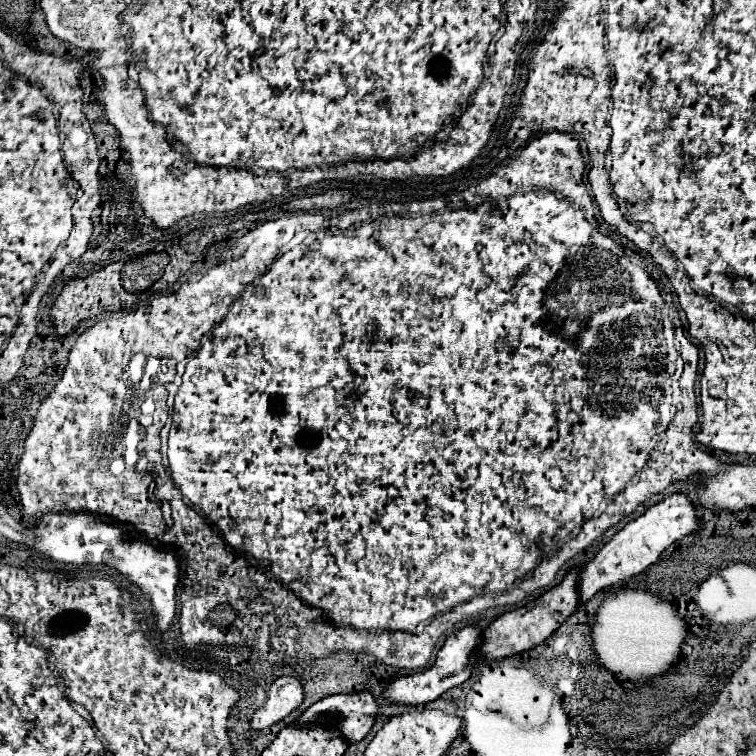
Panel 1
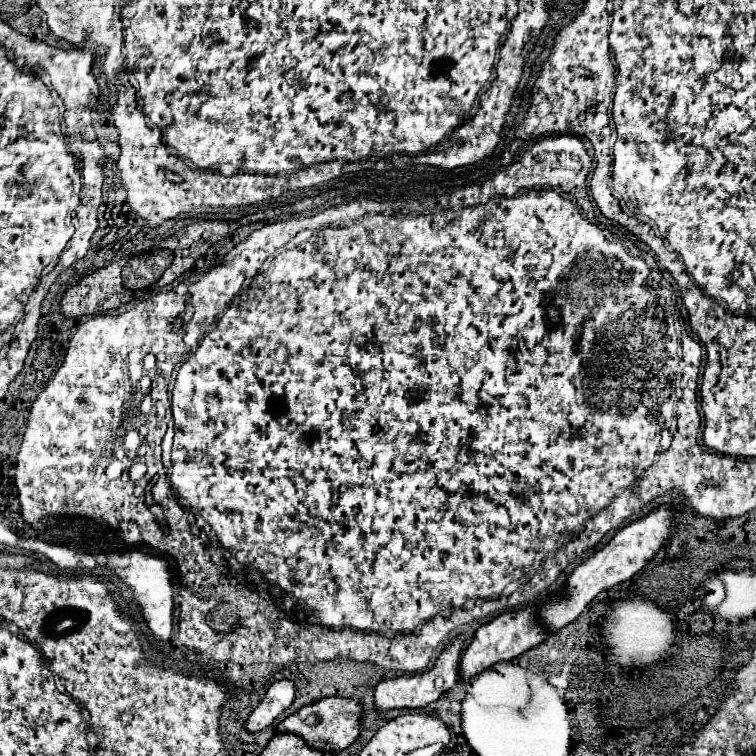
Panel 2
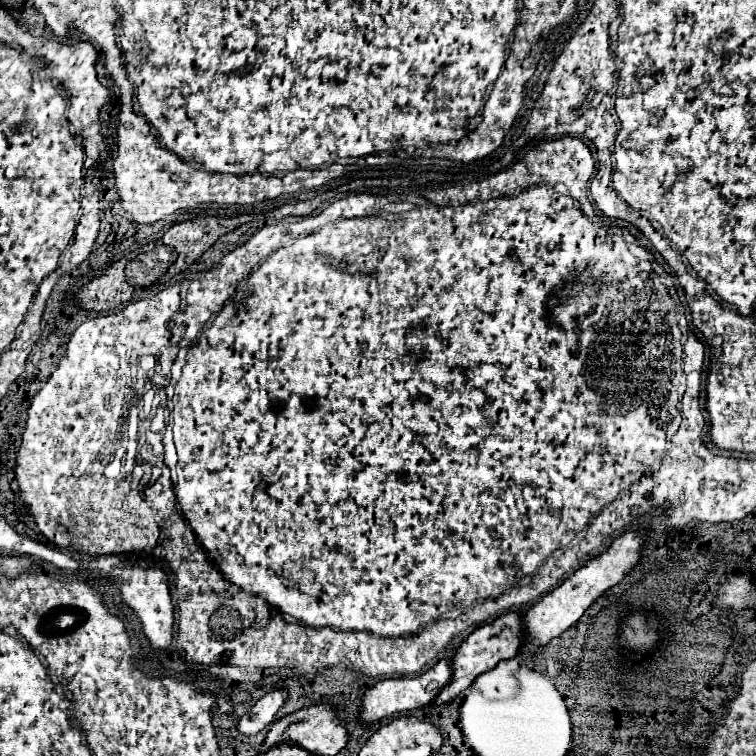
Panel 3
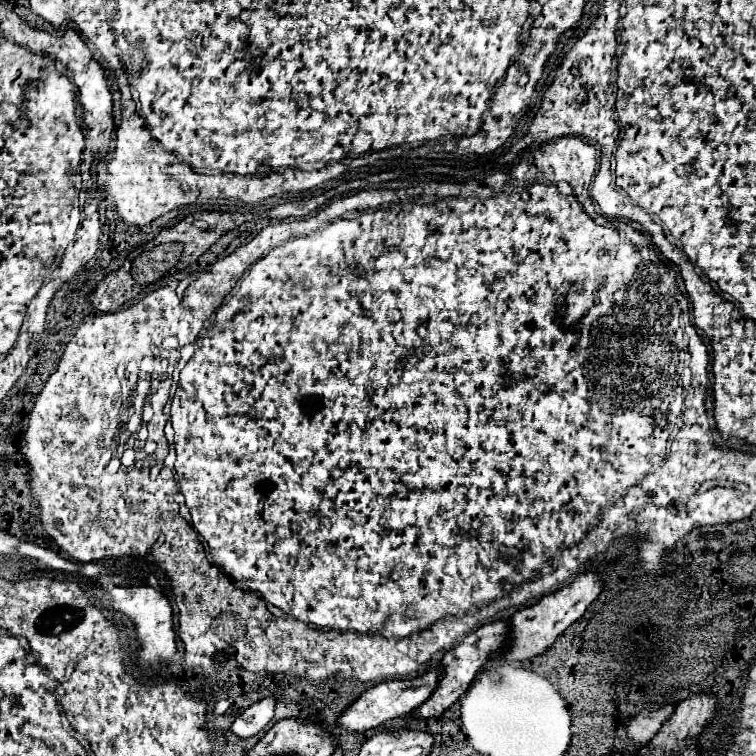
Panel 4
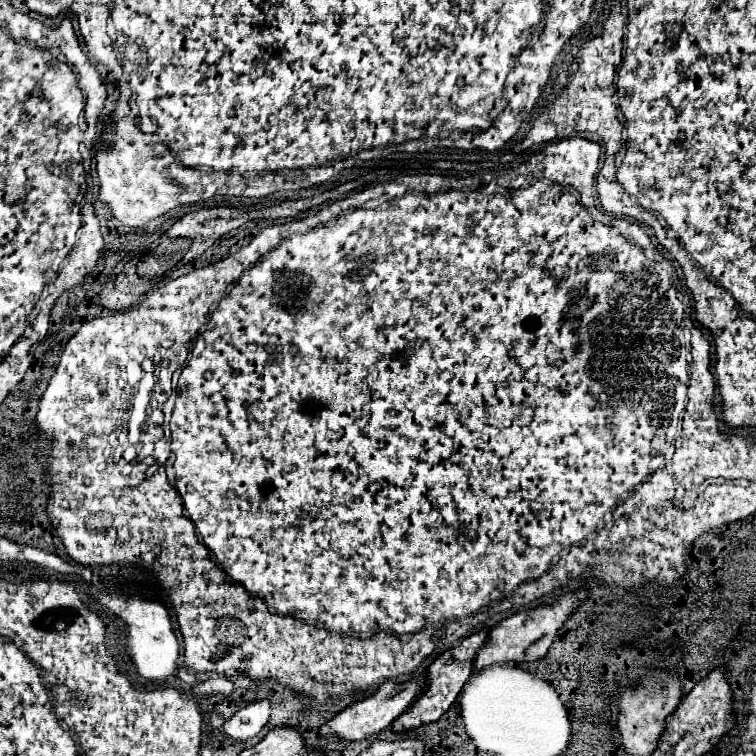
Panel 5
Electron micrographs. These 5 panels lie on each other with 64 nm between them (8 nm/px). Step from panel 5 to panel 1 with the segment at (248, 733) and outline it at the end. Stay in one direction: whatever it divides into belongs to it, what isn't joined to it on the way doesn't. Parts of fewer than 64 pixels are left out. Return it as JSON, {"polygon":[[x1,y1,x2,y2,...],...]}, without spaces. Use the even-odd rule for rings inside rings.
{"polygon":[[282,676,274,680,268,690,266,704,260,710,256,710,252,718,252,728,262,730,284,720,292,710,296,710,302,704,302,700,304,700,304,690,298,678]]}

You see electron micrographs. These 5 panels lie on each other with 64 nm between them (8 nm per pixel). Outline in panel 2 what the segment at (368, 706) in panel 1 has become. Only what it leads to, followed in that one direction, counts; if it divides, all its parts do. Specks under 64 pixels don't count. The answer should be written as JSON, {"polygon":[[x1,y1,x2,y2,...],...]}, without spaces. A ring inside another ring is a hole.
{"polygon":[[332,696,332,698,322,698,310,706,304,706,296,714,288,716,276,728,276,732,292,732,292,734,304,736,304,740,308,740,308,744,312,744,316,748,328,748,332,752,340,752,340,750,348,748,360,736,360,730,362,730,360,718,362,718,362,702,360,700]]}

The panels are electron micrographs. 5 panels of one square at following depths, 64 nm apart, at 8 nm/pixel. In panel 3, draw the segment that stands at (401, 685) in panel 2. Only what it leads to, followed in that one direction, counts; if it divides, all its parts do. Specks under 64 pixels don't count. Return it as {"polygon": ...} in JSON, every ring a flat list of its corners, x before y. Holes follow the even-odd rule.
{"polygon":[[442,658,436,666,432,666,428,672,420,674,420,676,414,676,414,678,392,678,392,680,380,680,374,688,370,688,362,700,362,714,360,714,360,720,364,724,372,724,380,718,386,718,390,716,392,712,396,714,402,714,402,712,408,712,408,710,416,710,416,708,422,708,422,706,428,706,436,700,436,696,442,692,442,688,450,682,452,678,452,668,450,668,450,660]]}

